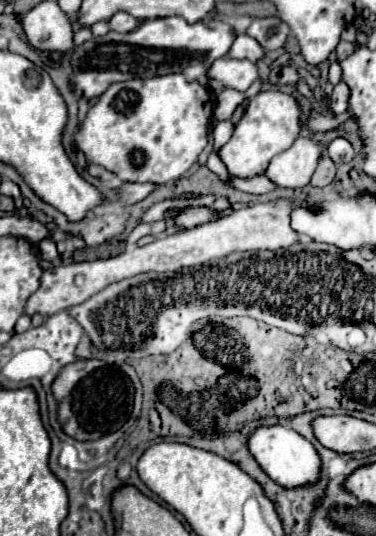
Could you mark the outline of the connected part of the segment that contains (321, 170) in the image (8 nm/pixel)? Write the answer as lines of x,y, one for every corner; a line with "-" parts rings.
323,152
321,160
319,160
319,166
317,166
317,170
311,178
311,186
325,187
327,184
331,184
335,180
335,172
337,172
337,166
329,158
329,154

